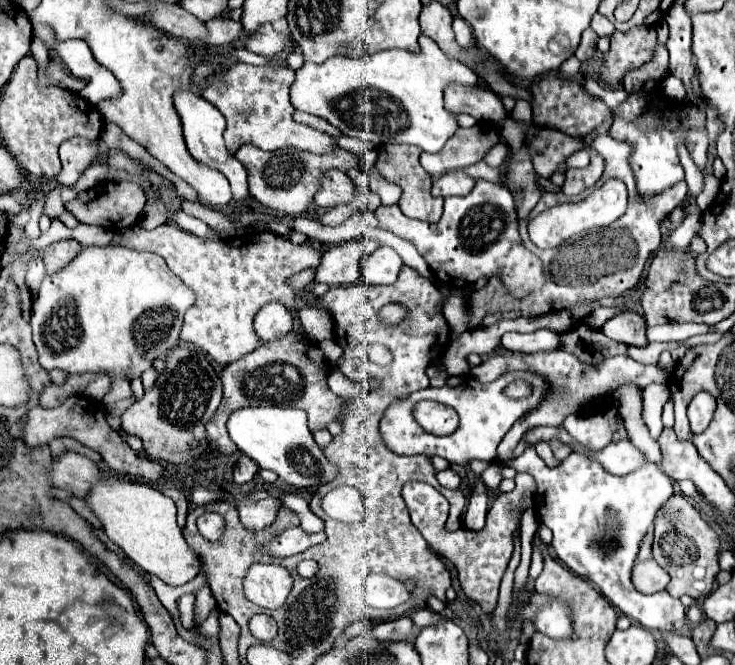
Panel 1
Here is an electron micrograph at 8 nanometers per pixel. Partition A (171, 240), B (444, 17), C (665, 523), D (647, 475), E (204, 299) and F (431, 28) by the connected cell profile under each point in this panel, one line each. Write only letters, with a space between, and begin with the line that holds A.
A E
B F
C
D

